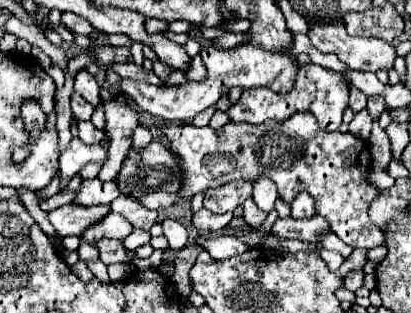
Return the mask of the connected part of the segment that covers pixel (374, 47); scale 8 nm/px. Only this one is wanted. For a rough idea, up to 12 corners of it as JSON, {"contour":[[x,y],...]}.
{"contour":[[343,24],[309,32],[319,52],[335,52],[351,70],[393,68],[395,48],[379,38],[353,38]]}

